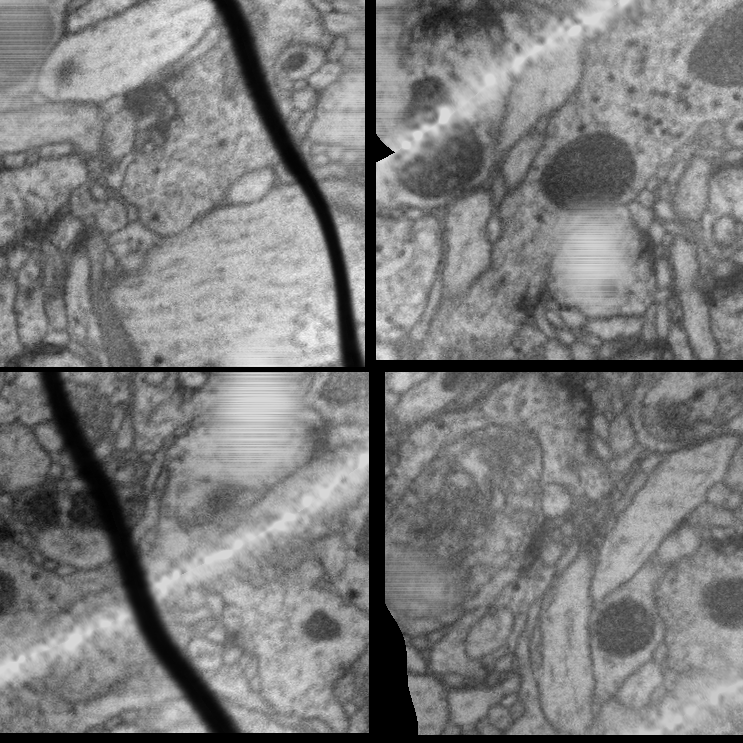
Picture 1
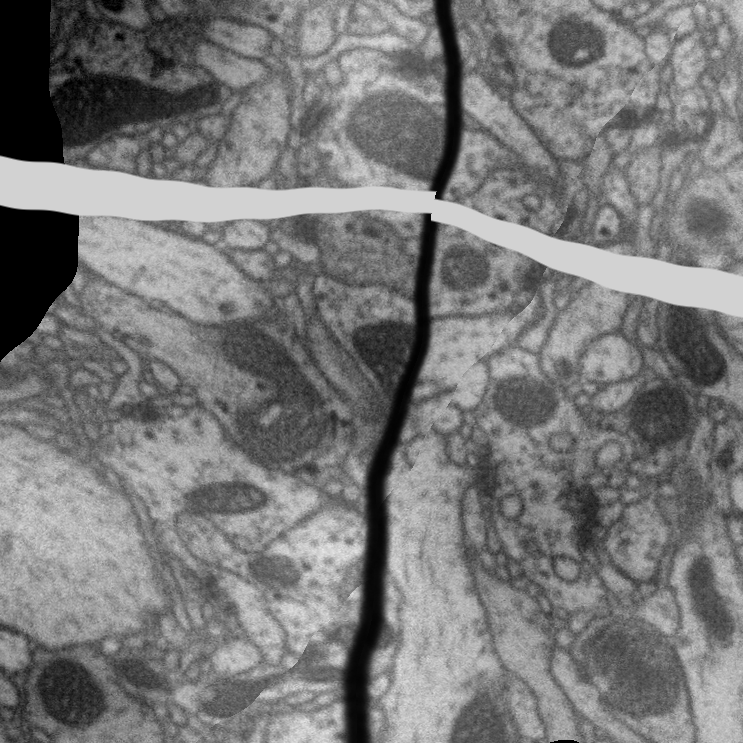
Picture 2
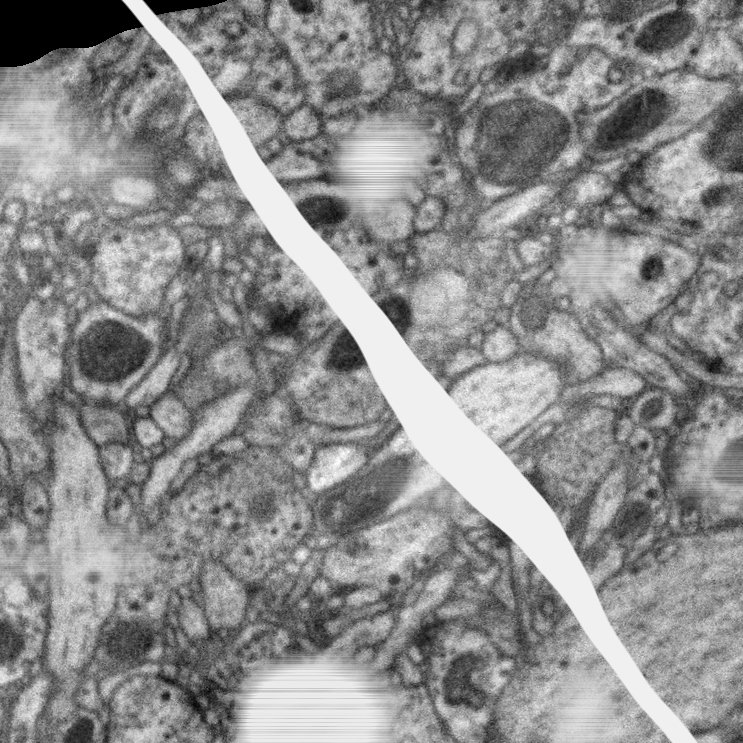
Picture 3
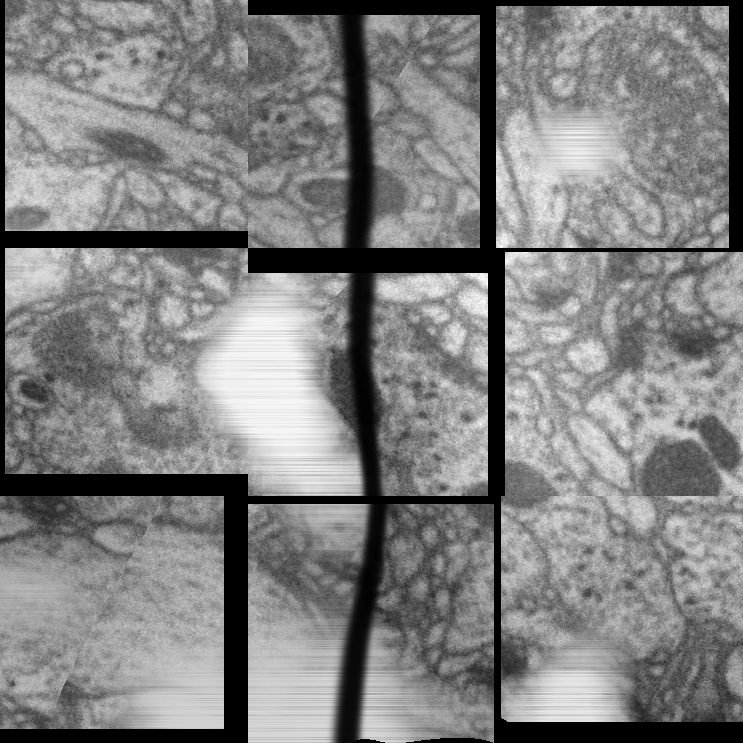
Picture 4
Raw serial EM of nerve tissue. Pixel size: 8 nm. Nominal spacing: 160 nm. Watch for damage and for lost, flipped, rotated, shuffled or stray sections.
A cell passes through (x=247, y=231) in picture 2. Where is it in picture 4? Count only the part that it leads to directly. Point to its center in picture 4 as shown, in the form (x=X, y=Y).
(x=172, y=313)

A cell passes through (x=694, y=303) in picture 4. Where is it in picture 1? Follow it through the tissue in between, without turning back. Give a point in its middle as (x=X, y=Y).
(x=467, y=705)

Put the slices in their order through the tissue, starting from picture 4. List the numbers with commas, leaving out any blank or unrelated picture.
4, 1, 3, 2

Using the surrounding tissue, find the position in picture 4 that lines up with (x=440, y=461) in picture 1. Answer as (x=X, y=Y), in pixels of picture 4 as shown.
(x=680, y=51)

